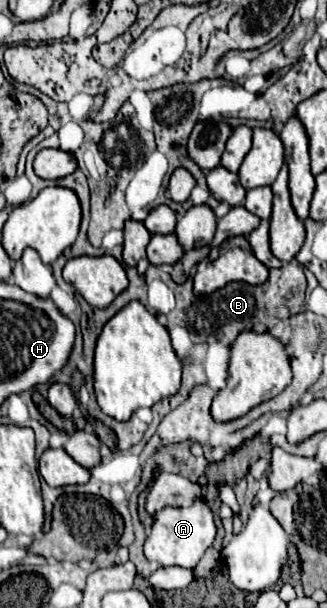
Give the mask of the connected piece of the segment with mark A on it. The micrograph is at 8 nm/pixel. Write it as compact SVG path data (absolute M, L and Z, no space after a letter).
M203 499L193 501L189 507L165 507L157 513L153 513L153 525L149 527L149 537L145 541L145 557L149 561L155 561L159 567L187 567L193 569L199 559L203 557L205 549L213 545L215 539L215 521L213 521L213 511Z

